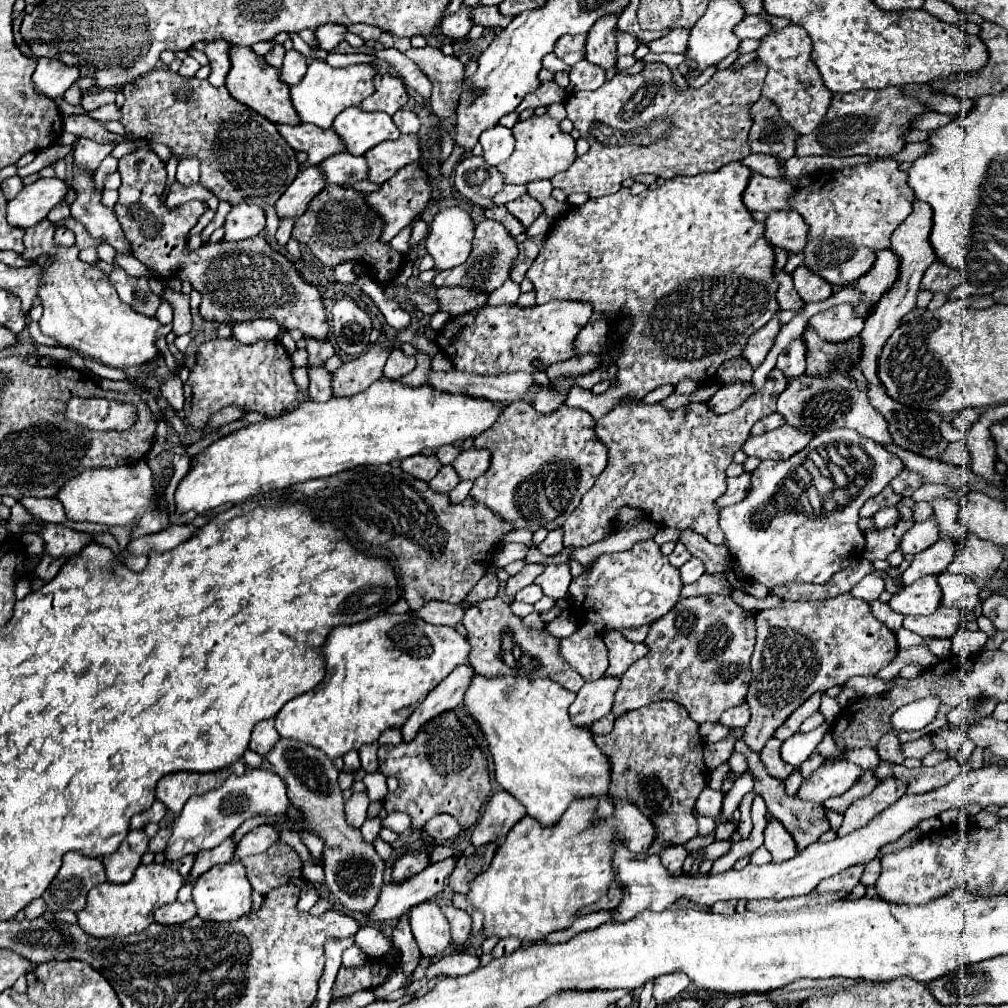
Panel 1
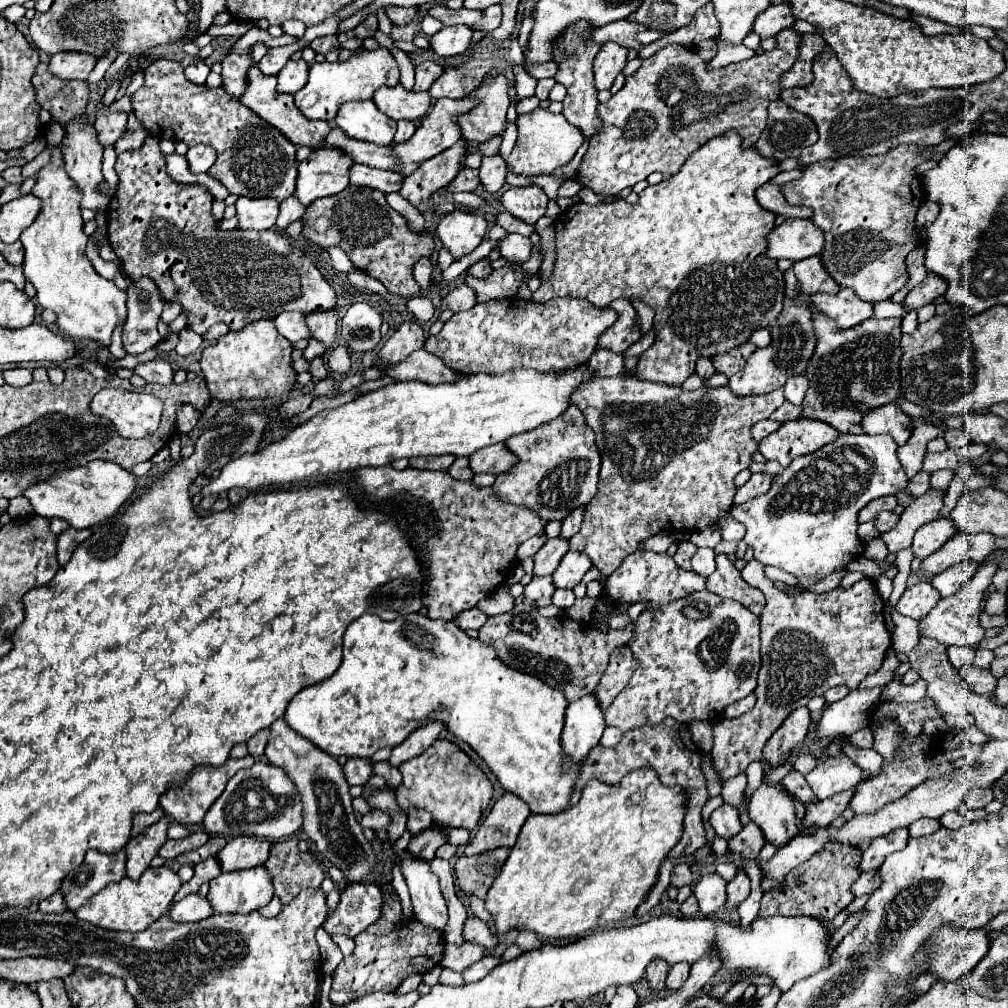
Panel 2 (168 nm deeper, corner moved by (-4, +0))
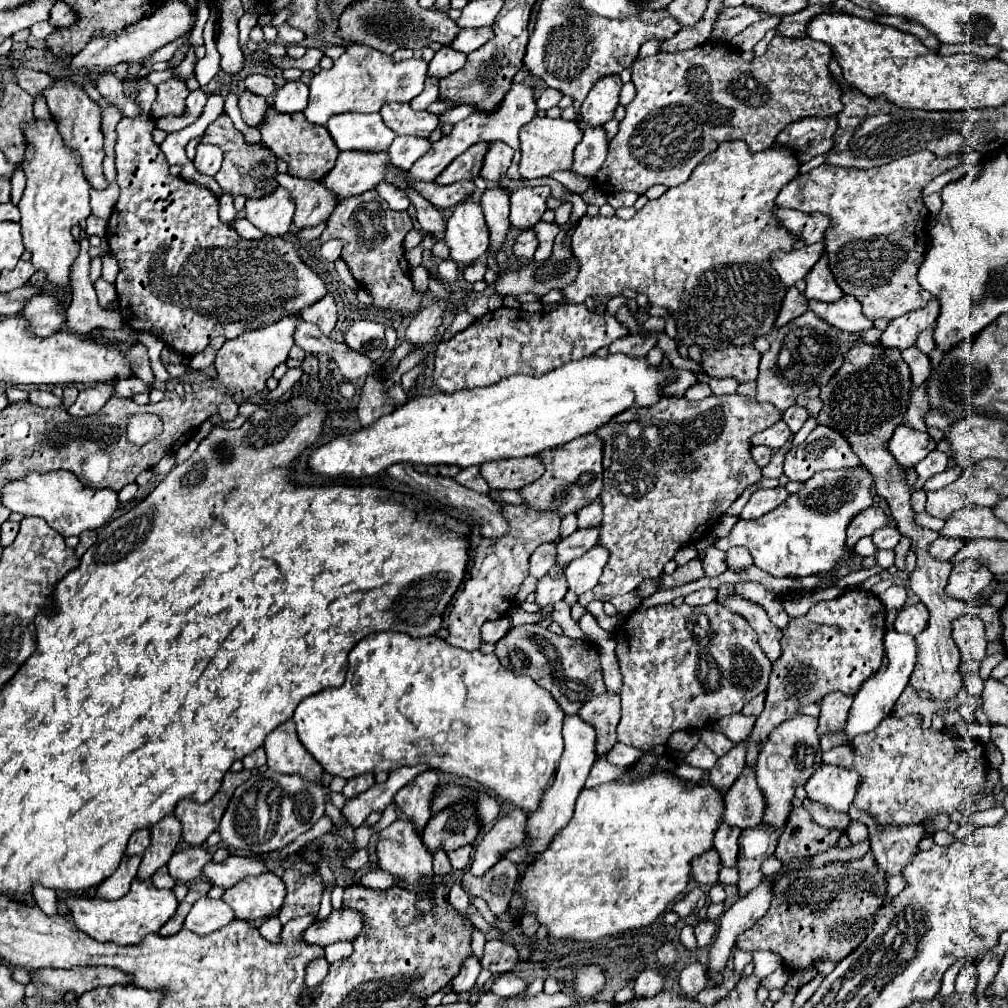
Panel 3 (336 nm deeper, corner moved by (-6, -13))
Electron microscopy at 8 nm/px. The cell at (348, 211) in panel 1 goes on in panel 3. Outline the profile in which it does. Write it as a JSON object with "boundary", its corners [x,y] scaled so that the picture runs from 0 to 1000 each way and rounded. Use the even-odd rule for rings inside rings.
{"boundary":[[[365,188],[357,194],[349,194],[341,200],[335,200],[333,208],[325,216],[325,224],[317,234],[317,240],[327,236],[337,236],[341,240],[339,258],[345,262],[353,280],[365,288],[371,296],[371,304],[389,306],[389,308],[407,308],[417,306],[419,292],[409,288],[407,264],[401,256],[401,234],[409,228],[409,218],[405,210],[389,210],[381,198],[377,198],[373,188]]]}

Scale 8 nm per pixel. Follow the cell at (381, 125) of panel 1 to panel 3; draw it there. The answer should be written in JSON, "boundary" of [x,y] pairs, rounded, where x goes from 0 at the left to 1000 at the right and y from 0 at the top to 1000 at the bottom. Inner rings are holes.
{"boundary":[[[343,111],[329,115],[323,123],[337,149],[385,149],[393,133],[379,121],[377,113]]]}

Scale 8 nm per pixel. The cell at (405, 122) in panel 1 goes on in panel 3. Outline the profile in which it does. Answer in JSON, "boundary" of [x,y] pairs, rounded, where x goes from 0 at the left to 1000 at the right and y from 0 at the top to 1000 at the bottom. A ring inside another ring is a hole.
{"boundary":[[[393,135],[385,153],[387,153],[389,163],[393,163],[395,167],[401,167],[401,169],[407,169],[409,163],[427,149],[427,145],[429,143],[423,137]]]}

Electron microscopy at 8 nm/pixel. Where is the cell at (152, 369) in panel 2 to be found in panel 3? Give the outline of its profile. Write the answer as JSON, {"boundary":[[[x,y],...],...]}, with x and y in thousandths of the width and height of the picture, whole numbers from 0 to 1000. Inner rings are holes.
{"boundary":[[[131,373],[127,377],[119,377],[115,383],[113,383],[113,391],[115,393],[121,393],[121,395],[131,395],[135,391],[141,391],[141,389],[149,389],[151,385],[145,383],[139,375]]]}

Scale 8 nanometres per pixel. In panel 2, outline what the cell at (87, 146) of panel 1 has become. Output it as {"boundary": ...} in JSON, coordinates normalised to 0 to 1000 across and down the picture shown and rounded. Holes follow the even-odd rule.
{"boundary":[[[97,100],[97,112],[95,112],[93,128],[95,128],[95,136],[97,136],[101,146],[113,144],[127,130],[125,118],[127,118],[125,112],[111,112],[111,110],[107,110],[107,106],[103,106]]]}

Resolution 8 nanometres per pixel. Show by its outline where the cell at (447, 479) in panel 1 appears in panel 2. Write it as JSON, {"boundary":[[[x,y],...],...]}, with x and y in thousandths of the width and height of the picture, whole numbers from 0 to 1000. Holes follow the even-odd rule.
{"boundary":[[[452,453],[452,459],[444,465],[444,469],[454,477],[466,477],[470,473],[468,465],[464,463],[464,453]]]}

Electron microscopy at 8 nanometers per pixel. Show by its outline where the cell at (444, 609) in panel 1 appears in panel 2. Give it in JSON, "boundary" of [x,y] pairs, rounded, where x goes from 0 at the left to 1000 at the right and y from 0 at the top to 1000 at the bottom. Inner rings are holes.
{"boundary":[[[466,604],[466,606],[458,606],[458,610],[452,610],[448,614],[450,620],[454,620],[456,624],[476,624],[482,618],[484,610],[480,610],[476,604]]]}

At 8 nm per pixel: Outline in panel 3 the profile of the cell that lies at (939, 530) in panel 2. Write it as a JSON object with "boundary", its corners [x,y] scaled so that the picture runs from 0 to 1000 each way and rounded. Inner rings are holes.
{"boundary":[[[931,532],[925,540],[923,540],[923,550],[925,550],[925,554],[929,554],[929,556],[942,556],[948,548],[950,548],[950,544],[954,542],[956,538],[954,536],[948,536],[948,534],[935,534],[935,532]]]}

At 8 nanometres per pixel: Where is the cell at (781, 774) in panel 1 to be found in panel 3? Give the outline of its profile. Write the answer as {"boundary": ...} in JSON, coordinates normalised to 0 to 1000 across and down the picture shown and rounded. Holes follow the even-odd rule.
{"boundary":[[[802,792],[798,794],[798,802],[806,808],[808,815],[813,817],[813,819],[817,819],[817,821],[831,821],[831,823],[839,825],[841,819],[843,819],[843,815],[845,815],[841,808],[829,806],[829,804],[821,802],[821,800],[815,800],[815,798],[810,798],[810,796],[802,794]]]}

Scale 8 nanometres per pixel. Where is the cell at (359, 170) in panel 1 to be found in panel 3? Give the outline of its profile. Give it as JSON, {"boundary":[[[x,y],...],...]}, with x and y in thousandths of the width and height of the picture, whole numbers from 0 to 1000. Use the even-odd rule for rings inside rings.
{"boundary":[[[385,181],[375,183],[373,188],[375,188],[375,192],[387,202],[387,208],[395,208],[395,210],[397,210],[397,208],[405,208],[407,198],[405,198],[405,194],[401,194],[401,188],[389,187],[389,183],[385,183]]]}

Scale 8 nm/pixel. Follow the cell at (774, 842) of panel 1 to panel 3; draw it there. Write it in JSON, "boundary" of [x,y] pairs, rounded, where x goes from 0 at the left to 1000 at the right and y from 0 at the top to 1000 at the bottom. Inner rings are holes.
{"boundary":[[[788,710],[786,714],[780,714],[780,718],[774,718],[774,722],[770,722],[770,726],[764,726],[764,730],[762,730],[762,734],[760,734],[760,738],[758,738],[756,746],[754,746],[750,770],[752,770],[752,780],[758,786],[760,796],[762,796],[762,804],[760,804],[758,815],[768,819],[772,825],[778,821],[778,817],[780,817],[780,813],[784,810],[784,804],[786,804],[784,794],[788,792],[790,780],[800,778],[800,774],[815,760],[813,730],[812,730],[810,722],[812,722],[812,712],[808,712],[808,710]]]}

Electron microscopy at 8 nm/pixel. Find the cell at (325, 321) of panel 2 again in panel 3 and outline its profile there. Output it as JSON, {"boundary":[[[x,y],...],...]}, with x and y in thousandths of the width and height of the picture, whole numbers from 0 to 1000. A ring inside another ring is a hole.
{"boundary":[[[323,292],[313,302],[302,306],[302,310],[298,312],[304,319],[312,319],[319,327],[319,331],[327,331],[329,325],[333,323],[333,302],[329,292]]]}

